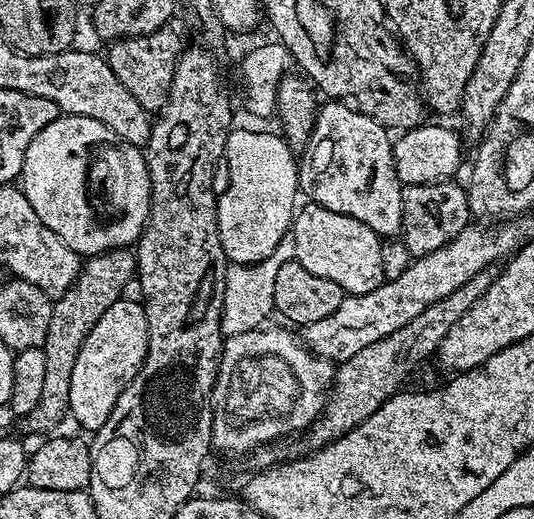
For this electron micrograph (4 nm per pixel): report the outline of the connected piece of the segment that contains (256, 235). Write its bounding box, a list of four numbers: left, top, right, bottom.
[216,129,300,264]

